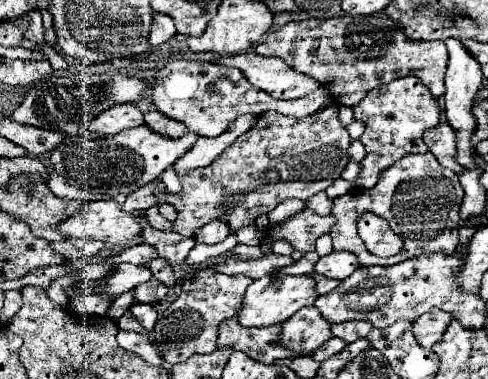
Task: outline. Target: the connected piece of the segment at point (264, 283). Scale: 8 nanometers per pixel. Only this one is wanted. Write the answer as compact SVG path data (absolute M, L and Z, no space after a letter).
M276 272L264 278L254 280L244 296L242 308L240 308L240 324L242 326L272 326L286 322L292 314L296 314L304 306L314 306L318 294L316 294L316 280L312 276L290 276L284 272Z

